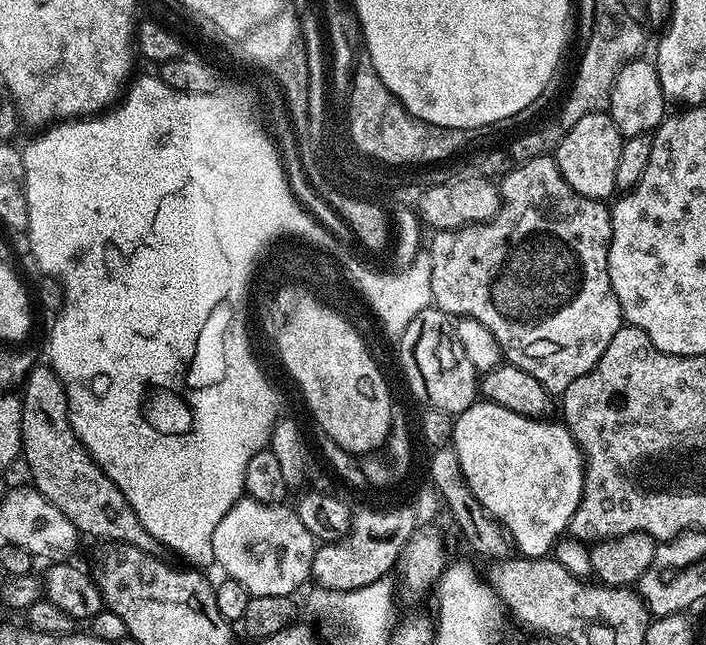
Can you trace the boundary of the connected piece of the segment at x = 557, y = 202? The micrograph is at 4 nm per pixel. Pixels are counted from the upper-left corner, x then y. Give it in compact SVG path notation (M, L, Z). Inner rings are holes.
M551 155L531 157L530 160L517 164L503 175L498 187L500 189L500 209L489 220L481 220L477 224L466 224L463 228L445 228L433 235L436 237L433 238L432 245L426 248L432 267L430 270L432 304L437 308L444 304L441 312L446 308L452 308L448 315L459 318L468 316L468 300L476 300L476 312L469 314L469 317L474 318L474 322L482 322L482 326L486 326L486 330L490 330L490 334L498 338L498 346L504 351L504 360L526 370L526 374L534 374L534 378L538 378L538 382L542 382L542 386L546 386L548 392L562 394L568 389L570 382L574 382L574 378L582 378L582 374L589 372L598 362L598 358L602 358L602 350L610 346L610 338L614 338L614 334L618 334L618 330L622 327L620 303L614 294L608 273L608 247L612 241L612 214L605 201L586 198L575 192L570 182L566 182L566 178L560 173L560 168ZM524 304L532 304L532 312L540 312L540 316L524 316Z

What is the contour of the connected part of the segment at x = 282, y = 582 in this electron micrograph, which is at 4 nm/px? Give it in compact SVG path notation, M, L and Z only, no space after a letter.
M241 498L214 526L213 561L230 580L242 582L249 596L278 594L292 596L312 575L312 559L318 547L310 530L302 526L295 507L287 503L259 504L257 500Z

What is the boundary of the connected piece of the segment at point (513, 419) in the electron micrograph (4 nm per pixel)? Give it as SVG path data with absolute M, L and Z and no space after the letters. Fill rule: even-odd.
M477 402L459 413L452 426L450 444L456 450L460 472L474 498L488 515L499 522L511 543L515 547L517 544L528 558L544 558L553 551L557 540L565 535L574 510L578 510L584 490L583 461L574 438L563 423L548 423L547 419L531 420L491 402Z

